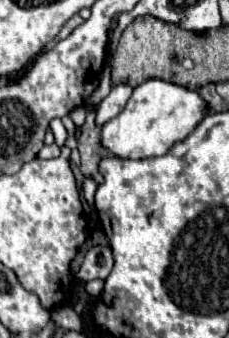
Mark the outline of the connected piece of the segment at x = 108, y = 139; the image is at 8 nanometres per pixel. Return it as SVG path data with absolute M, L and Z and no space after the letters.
M149 79L133 89L133 95L125 109L101 127L101 147L121 159L145 159L153 155L165 155L169 147L185 139L205 115L205 101L199 93L181 85Z

